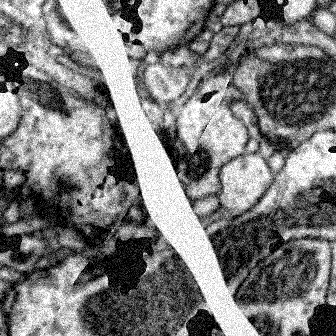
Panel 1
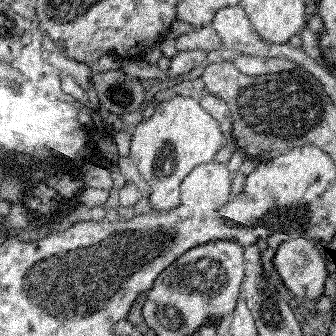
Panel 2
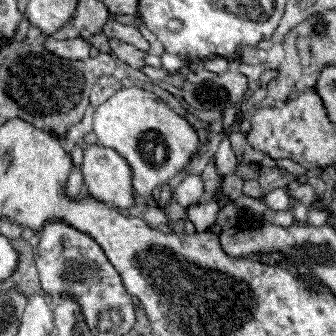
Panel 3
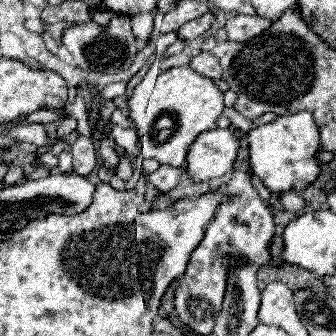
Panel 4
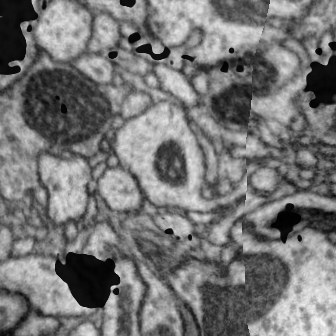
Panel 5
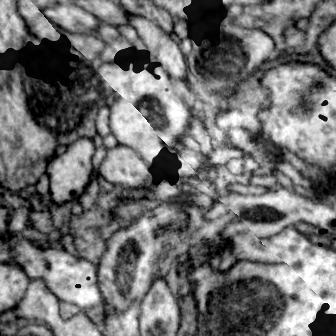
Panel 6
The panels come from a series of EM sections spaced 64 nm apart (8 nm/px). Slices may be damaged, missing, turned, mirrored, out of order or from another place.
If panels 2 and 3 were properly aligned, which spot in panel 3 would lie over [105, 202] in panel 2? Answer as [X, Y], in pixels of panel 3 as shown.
[184, 217]

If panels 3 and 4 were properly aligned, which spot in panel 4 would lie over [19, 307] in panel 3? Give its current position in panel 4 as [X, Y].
[294, 290]

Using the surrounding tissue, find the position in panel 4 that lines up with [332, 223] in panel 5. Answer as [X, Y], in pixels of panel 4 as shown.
[25, 212]

